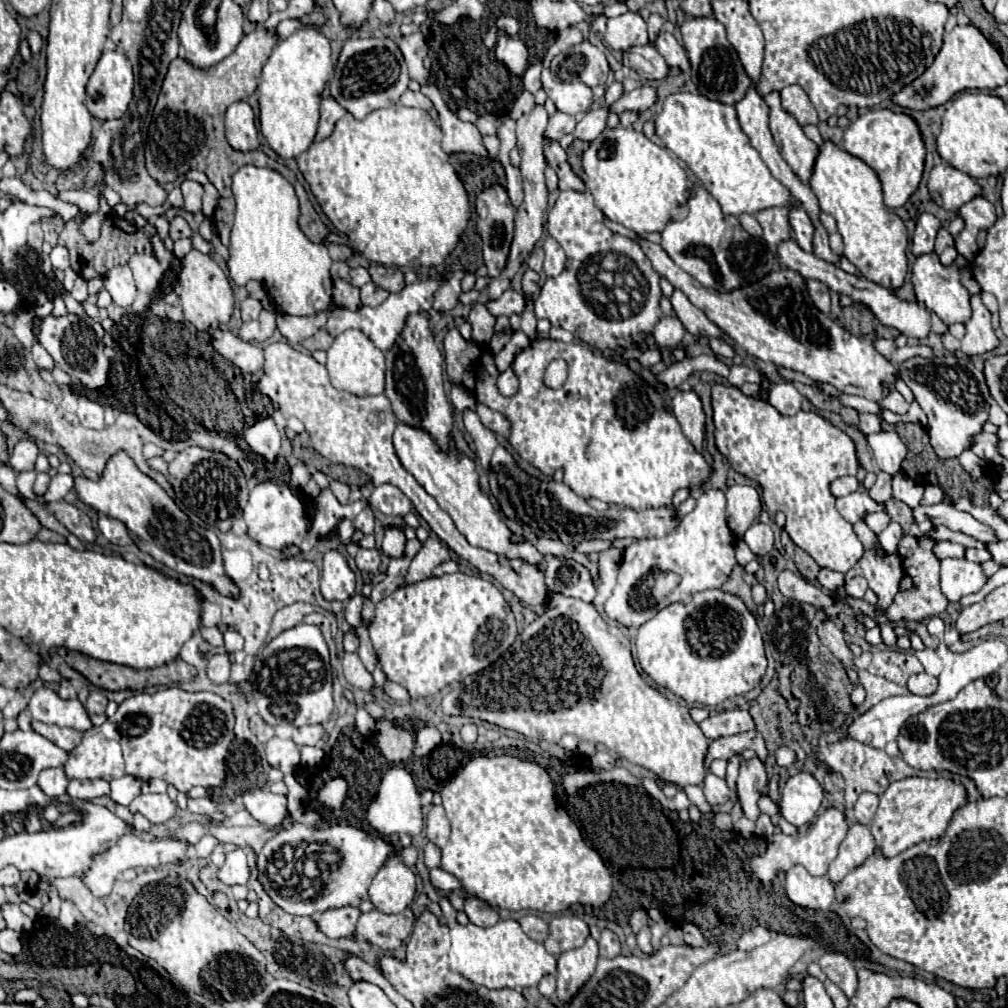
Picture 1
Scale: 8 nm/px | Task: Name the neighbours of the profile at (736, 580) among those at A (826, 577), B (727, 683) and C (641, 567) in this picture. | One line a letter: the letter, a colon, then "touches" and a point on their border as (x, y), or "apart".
A: apart
B: touches (740, 598)
C: touches (727, 578)

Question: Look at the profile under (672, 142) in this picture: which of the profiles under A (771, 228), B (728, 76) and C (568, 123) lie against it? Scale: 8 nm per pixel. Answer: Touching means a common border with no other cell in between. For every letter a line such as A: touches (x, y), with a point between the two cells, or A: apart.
A: touches (770, 207)
B: touches (715, 100)
C: apart

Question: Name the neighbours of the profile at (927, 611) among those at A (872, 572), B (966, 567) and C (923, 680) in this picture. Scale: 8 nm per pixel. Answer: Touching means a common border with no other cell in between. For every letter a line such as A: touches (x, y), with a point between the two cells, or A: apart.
A: touches (902, 562)
B: touches (939, 584)
C: apart

